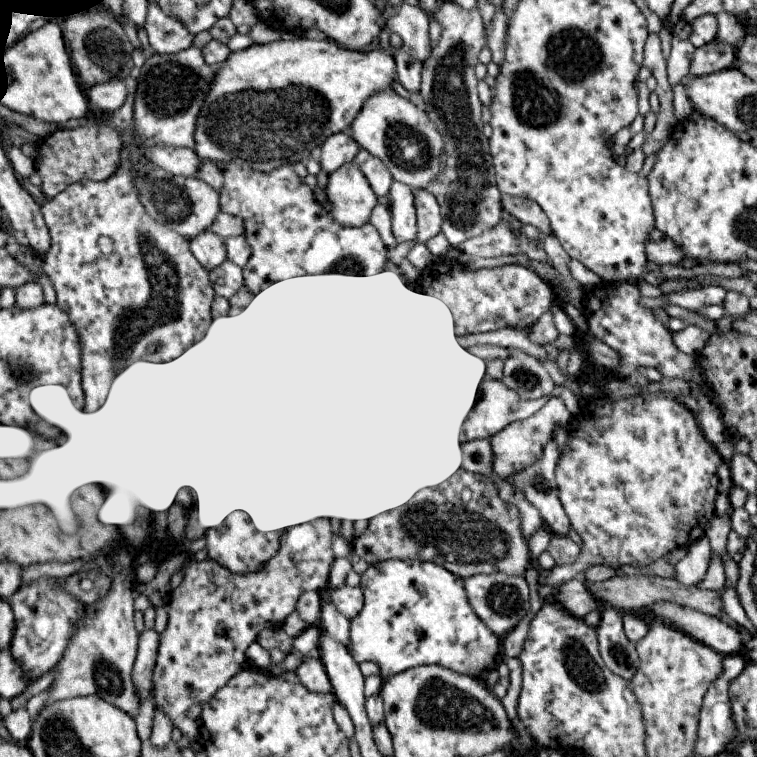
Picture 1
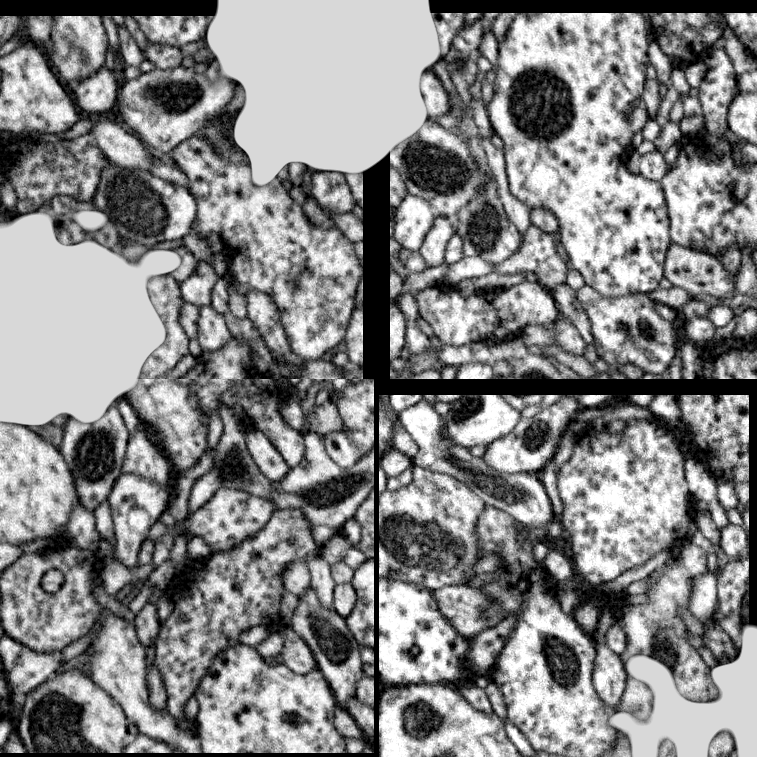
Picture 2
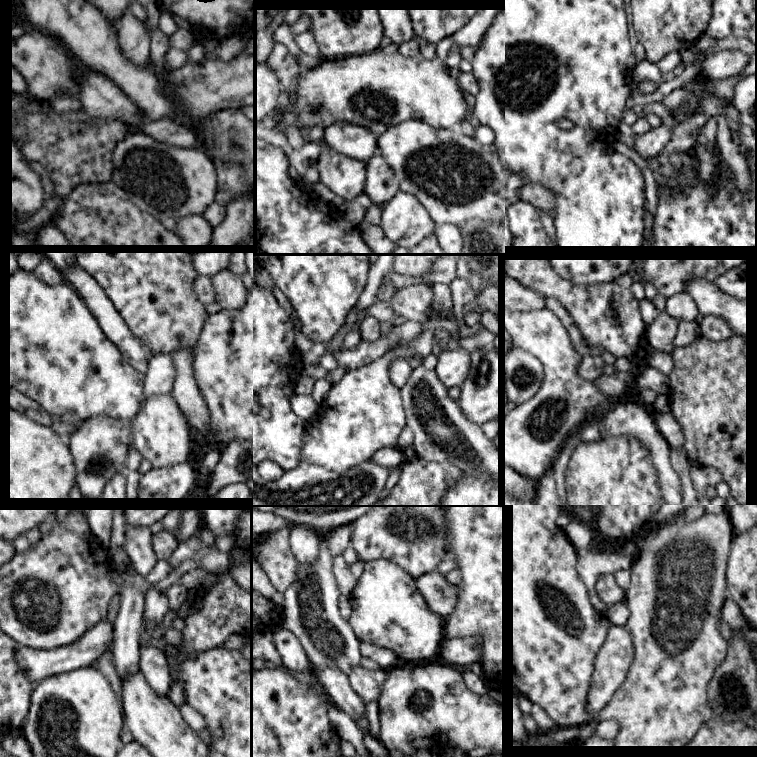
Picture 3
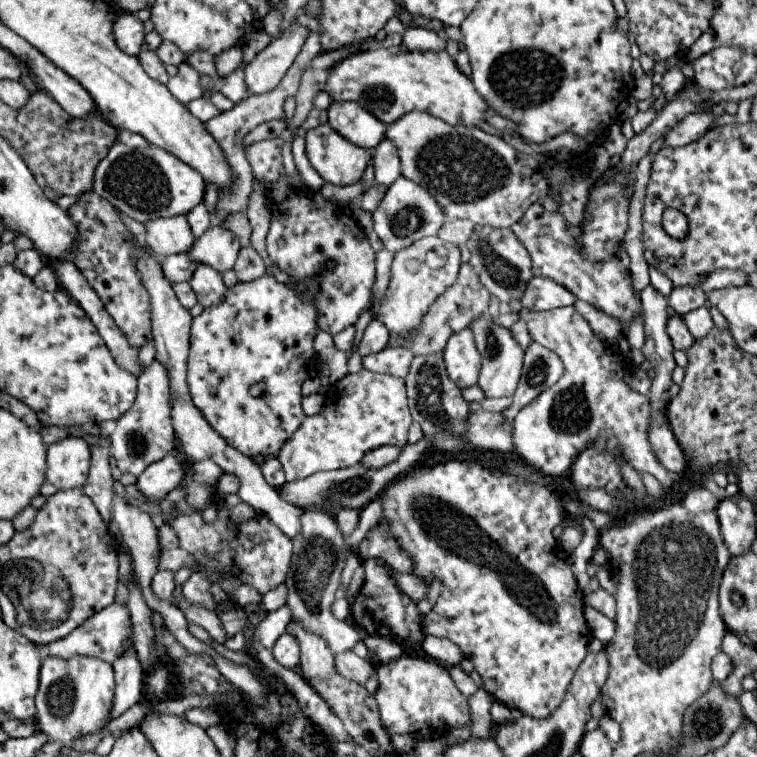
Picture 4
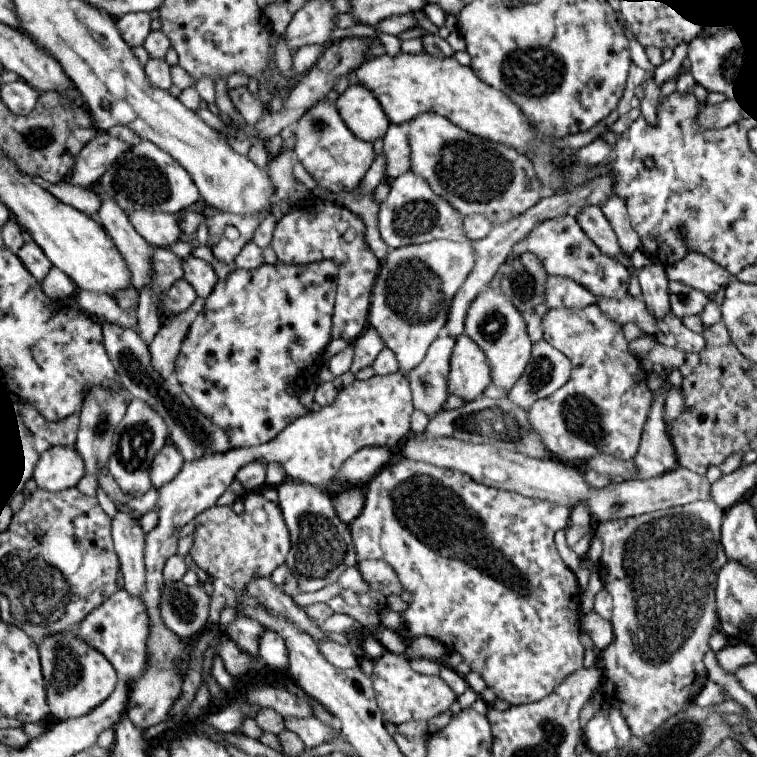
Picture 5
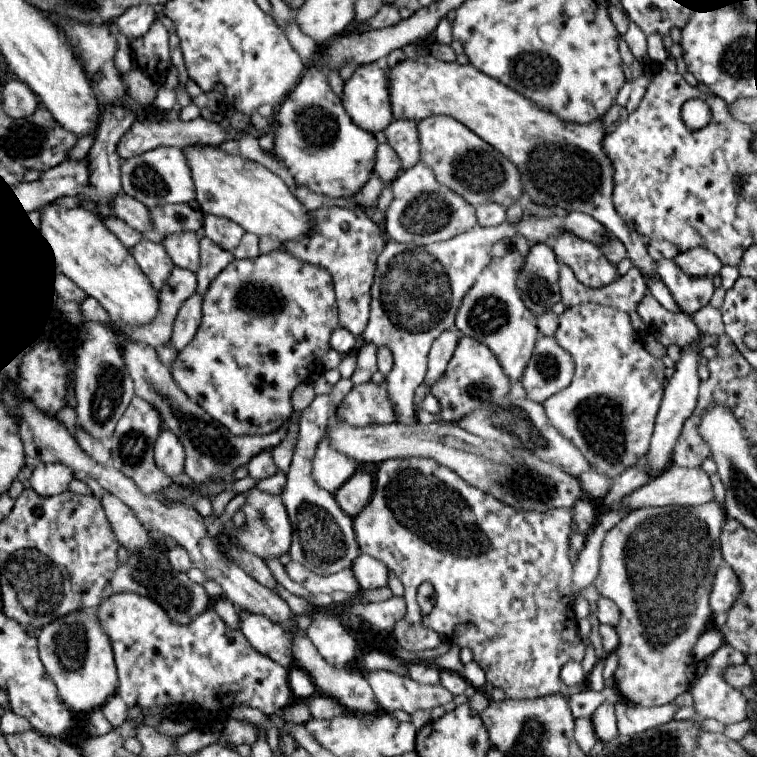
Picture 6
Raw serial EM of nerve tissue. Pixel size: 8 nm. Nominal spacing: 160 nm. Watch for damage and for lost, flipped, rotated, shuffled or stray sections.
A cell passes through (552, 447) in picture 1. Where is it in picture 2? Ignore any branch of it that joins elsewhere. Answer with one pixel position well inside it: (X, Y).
(522, 495)

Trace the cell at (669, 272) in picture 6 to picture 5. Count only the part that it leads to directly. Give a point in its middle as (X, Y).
(684, 301)

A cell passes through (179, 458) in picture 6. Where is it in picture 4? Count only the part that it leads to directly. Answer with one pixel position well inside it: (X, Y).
(155, 483)

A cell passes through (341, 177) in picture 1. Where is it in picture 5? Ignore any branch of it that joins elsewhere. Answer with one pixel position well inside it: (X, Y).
(335, 160)

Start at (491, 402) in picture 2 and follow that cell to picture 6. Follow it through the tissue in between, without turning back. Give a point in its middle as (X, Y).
(491, 312)

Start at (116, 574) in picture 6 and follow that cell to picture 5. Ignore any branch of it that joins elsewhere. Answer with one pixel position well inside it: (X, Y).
(184, 610)

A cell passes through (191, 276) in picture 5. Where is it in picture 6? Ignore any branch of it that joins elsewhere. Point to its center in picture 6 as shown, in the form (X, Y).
(183, 248)

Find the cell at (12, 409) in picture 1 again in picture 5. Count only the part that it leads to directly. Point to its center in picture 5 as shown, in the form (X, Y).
(48, 355)

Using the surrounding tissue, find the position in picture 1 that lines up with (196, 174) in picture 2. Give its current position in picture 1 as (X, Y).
(212, 159)

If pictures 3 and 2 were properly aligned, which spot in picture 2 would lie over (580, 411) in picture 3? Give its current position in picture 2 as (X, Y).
(583, 420)

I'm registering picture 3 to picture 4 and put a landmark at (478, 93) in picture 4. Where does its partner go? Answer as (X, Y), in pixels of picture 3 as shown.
(482, 102)

